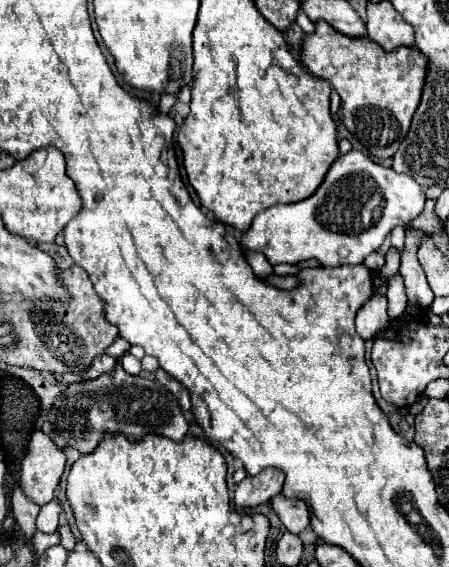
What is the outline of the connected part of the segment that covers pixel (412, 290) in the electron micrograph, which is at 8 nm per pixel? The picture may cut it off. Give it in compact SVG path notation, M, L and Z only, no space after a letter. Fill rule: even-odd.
M424 232L406 234L406 250L402 254L400 274L404 276L404 284L406 284L408 306L418 308L418 310L428 310L432 304L432 290L426 282L420 262L416 260L416 248L420 244L420 236L424 236Z

